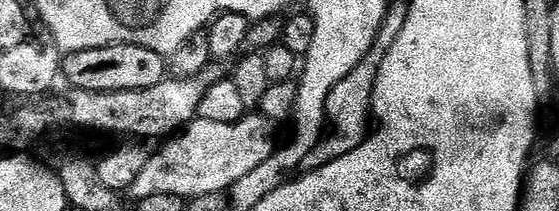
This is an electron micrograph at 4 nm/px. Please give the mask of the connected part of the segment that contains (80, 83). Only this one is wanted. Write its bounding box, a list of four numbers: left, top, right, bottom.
[61,45,169,91]

